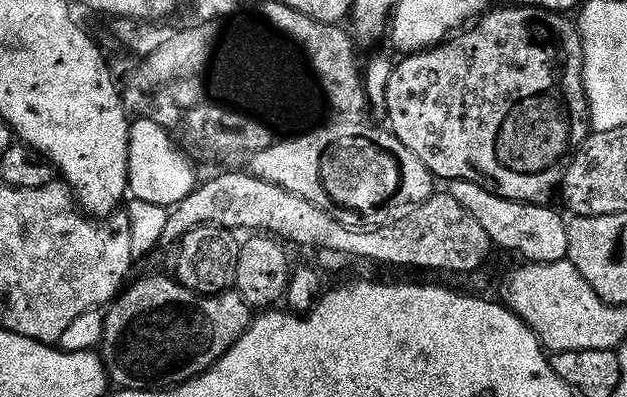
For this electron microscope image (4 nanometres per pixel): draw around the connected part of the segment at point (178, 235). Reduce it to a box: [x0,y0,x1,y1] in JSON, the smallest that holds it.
[161,172,493,274]

